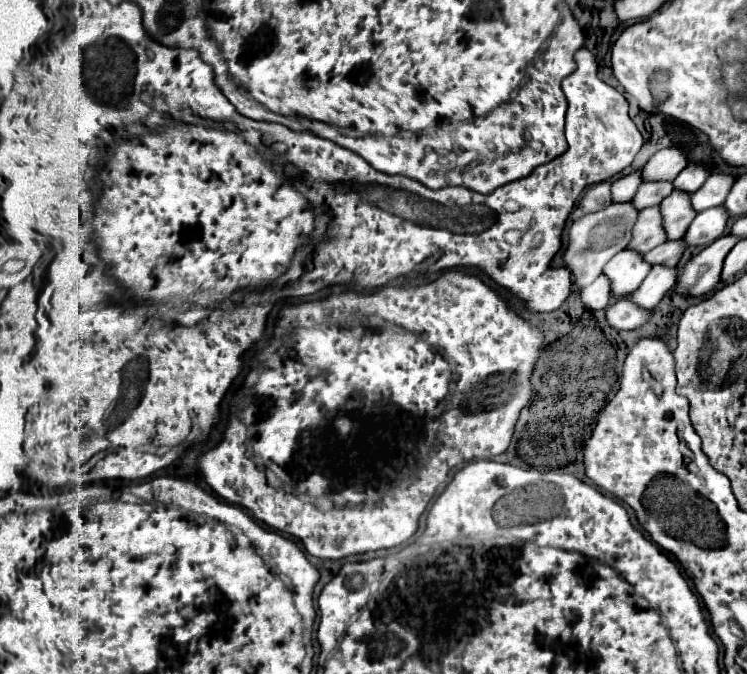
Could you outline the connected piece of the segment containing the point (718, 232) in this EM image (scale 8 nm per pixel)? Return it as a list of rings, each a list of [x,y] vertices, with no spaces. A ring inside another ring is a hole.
[[[725,205],[697,213],[697,217],[693,219],[693,223],[685,233],[687,245],[705,245],[715,241],[717,237],[723,235],[727,221],[729,221],[729,215],[725,213]]]

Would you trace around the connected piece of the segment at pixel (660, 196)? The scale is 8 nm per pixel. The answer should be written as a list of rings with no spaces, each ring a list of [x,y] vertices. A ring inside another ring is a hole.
[[[643,181],[639,185],[639,191],[635,193],[633,201],[639,209],[645,209],[645,207],[661,203],[671,191],[673,191],[673,183],[669,183],[669,181]]]

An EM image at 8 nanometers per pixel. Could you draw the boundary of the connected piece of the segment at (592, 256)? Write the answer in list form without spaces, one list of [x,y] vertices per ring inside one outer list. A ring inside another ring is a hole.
[[[633,201],[627,203],[611,203],[605,209],[577,219],[569,229],[569,247],[565,251],[565,267],[575,275],[577,287],[585,287],[593,283],[601,273],[603,265],[625,245],[629,243],[629,233],[633,229],[633,221],[637,221],[639,209],[633,205]]]

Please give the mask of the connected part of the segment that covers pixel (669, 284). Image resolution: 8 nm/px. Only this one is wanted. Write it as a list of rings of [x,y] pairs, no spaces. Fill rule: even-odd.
[[[653,265],[649,277],[641,283],[641,287],[631,295],[633,303],[637,303],[643,309],[653,309],[657,303],[665,297],[669,289],[675,287],[677,281],[677,269],[667,265]]]

